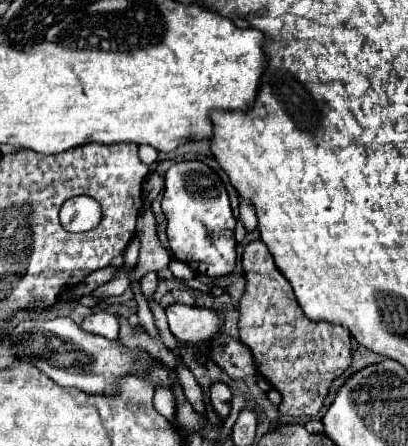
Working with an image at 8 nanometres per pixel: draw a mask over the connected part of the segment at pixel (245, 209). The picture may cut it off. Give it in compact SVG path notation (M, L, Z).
M241 199L241 203L239 203L239 219L243 221L243 225L245 225L247 231L253 231L253 229L257 227L255 209L253 209L253 205L249 205L249 201L245 201L245 199Z

